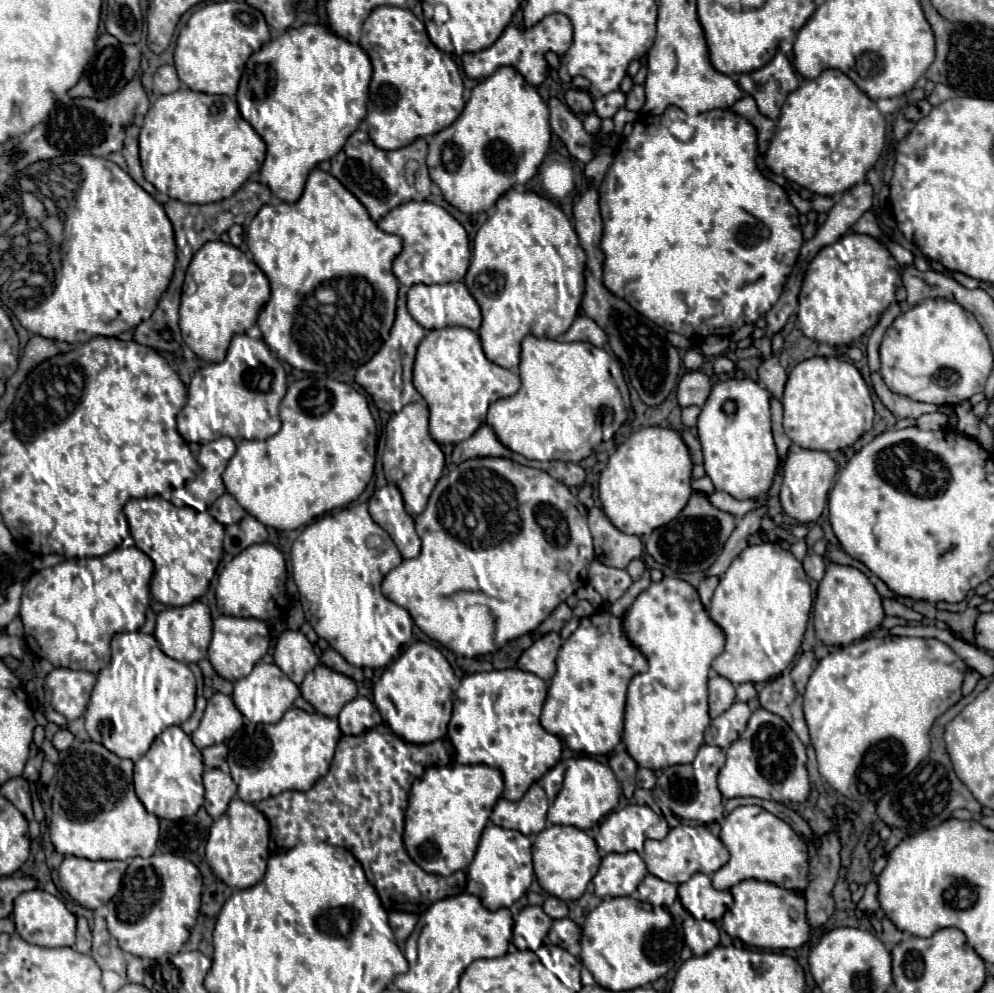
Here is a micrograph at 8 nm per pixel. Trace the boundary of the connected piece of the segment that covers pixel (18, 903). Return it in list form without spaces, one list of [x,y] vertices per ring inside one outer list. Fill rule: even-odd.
[[[34,889],[18,895],[14,901],[12,919],[16,923],[16,931],[28,943],[42,945],[42,947],[74,947],[76,941],[76,915],[68,911],[68,907],[54,895]]]

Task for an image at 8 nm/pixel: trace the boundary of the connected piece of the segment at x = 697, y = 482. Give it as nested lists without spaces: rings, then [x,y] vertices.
[[[708,476],[700,479],[692,478],[691,485],[694,490],[701,491],[706,495],[711,495],[715,491],[715,487]]]

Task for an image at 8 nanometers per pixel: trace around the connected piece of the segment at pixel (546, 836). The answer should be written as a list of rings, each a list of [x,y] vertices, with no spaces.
[[[550,825],[540,831],[532,843],[532,857],[534,873],[540,887],[562,901],[578,899],[600,867],[600,853],[596,841],[586,831],[572,825]]]

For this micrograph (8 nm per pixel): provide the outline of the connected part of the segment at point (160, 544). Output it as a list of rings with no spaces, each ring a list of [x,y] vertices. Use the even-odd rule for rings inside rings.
[[[162,497],[130,499],[124,505],[124,515],[136,547],[154,563],[154,575],[150,581],[152,597],[166,607],[182,607],[200,599],[208,591],[222,559],[225,526],[220,525],[208,511],[176,507]]]

